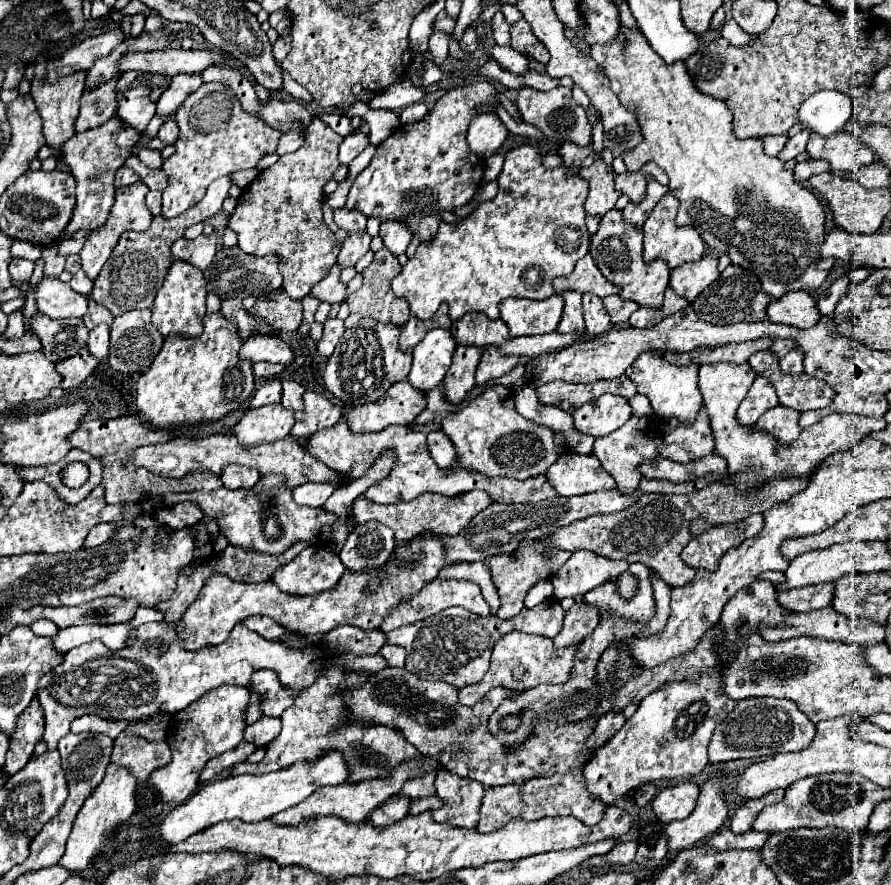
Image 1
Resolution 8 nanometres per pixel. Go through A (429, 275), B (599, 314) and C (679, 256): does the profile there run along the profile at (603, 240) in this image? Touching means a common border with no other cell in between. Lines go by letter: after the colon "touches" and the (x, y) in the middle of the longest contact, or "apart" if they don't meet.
A: touches (589, 242)
B: apart
C: touches (655, 258)

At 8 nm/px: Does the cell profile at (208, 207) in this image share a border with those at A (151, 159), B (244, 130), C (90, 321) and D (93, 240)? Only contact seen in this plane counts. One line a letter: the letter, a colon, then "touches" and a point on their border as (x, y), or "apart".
A: apart
B: touches (198, 201)
C: touches (102, 305)
D: touches (118, 241)

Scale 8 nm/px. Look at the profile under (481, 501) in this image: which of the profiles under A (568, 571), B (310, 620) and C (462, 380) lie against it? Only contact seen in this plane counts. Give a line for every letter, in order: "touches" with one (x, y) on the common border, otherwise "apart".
A: apart
B: touches (410, 539)
C: apart

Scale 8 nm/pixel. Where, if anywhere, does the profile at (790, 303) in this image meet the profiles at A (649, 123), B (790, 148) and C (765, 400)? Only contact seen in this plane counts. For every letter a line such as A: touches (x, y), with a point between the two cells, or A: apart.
A: touches (790, 291)
B: apart
C: apart

